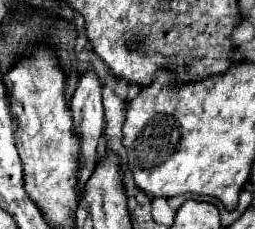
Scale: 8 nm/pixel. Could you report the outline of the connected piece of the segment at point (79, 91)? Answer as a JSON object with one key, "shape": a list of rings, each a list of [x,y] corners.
{"shape":[[[88,69],[84,71],[80,77],[78,77],[78,87],[70,99],[70,107],[72,107],[72,113],[74,113],[74,125],[76,125],[76,131],[80,131],[82,135],[82,155],[80,155],[80,163],[82,163],[82,171],[80,171],[80,185],[78,189],[82,189],[82,185],[88,181],[88,177],[92,175],[94,171],[94,165],[96,165],[96,159],[98,159],[98,153],[96,153],[96,147],[98,147],[98,139],[100,135],[104,133],[104,107],[102,107],[102,83],[96,75],[94,69]]]}

